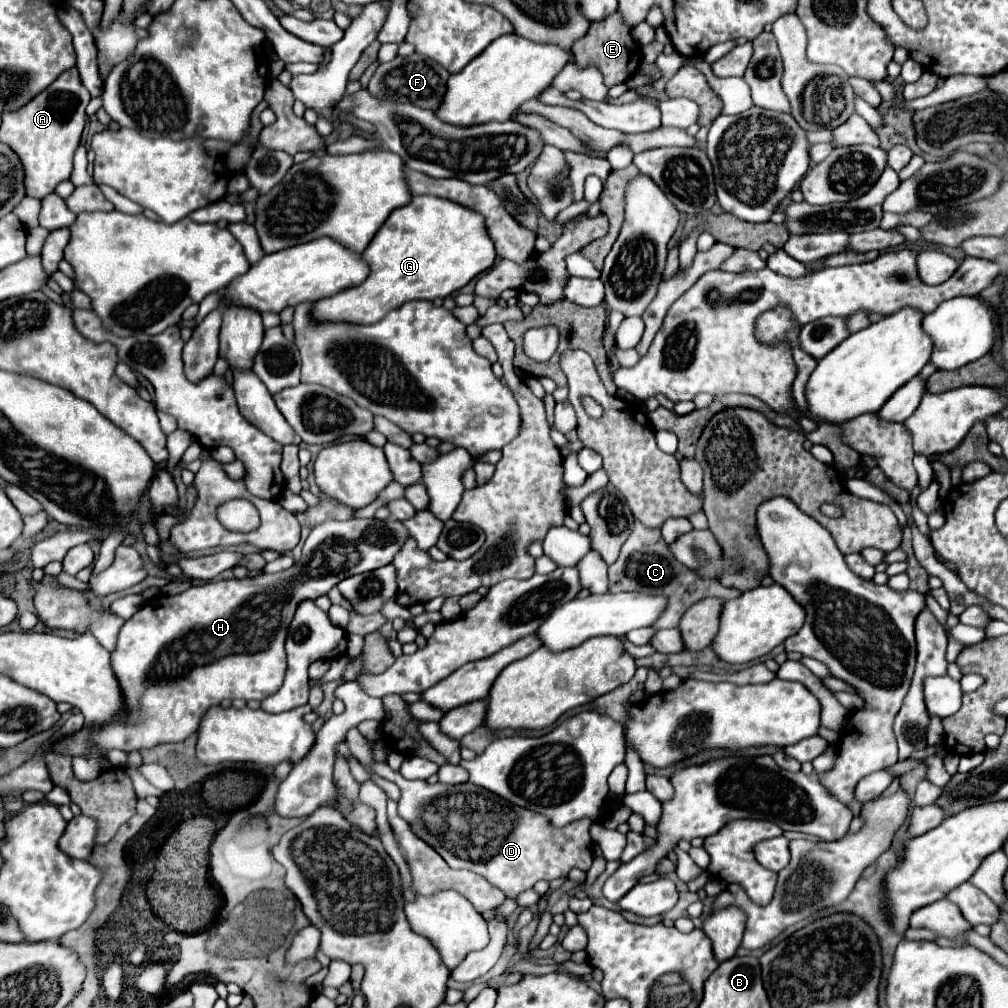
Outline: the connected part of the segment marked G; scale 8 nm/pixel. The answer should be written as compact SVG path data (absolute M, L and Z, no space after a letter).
M419 195L413 197L405 207L395 209L387 221L381 225L369 247L361 253L361 259L369 265L371 273L369 277L351 289L345 289L337 295L331 295L327 299L317 301L311 307L313 321L321 323L357 323L357 325L371 325L381 321L389 311L395 307L401 307L407 301L425 299L433 301L437 297L445 299L453 295L457 289L465 287L473 277L487 271L495 263L495 247L491 239L485 233L483 217L471 209L465 209L457 203L451 203L447 199L431 197L431 195Z

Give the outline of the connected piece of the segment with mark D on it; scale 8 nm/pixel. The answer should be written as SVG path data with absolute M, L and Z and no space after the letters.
M375 763L373 769L401 789L401 799L397 803L399 815L411 825L419 839L429 843L449 867L469 869L485 877L489 883L505 891L507 897L517 897L541 879L553 881L567 877L573 867L583 871L589 871L591 867L591 819L573 821L567 827L557 829L549 827L543 815L499 799L469 781L461 783L461 787L441 781L409 781L387 763Z

